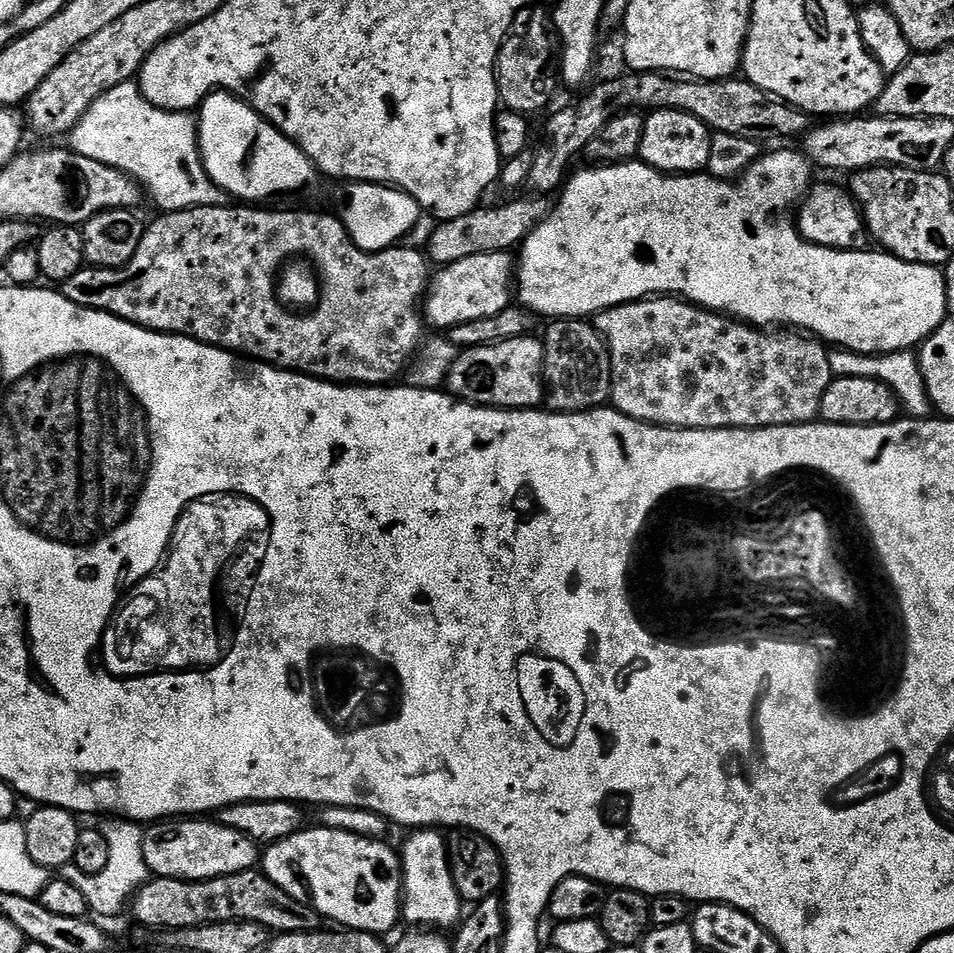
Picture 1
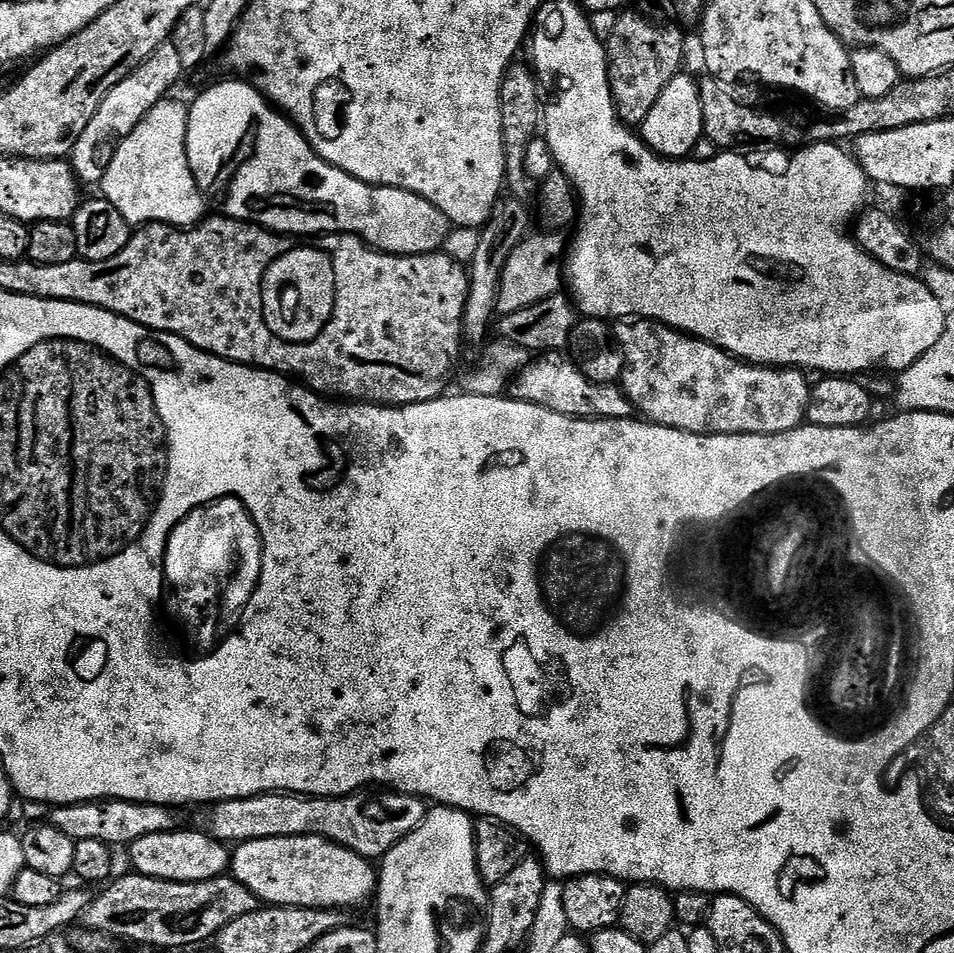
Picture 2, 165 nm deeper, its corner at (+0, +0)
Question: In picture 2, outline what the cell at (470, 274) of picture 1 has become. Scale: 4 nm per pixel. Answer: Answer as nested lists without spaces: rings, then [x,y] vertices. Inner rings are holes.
[[[544,230],[541,236],[525,235],[520,245],[510,254],[500,279],[500,299],[498,312],[500,316],[514,314],[514,310],[526,310],[539,300],[557,295],[566,280],[566,240],[556,230]]]

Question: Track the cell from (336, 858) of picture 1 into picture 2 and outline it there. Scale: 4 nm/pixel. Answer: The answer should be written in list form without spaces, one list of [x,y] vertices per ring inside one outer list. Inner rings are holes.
[[[283,836],[246,840],[235,845],[230,875],[265,905],[310,906],[349,910],[373,899],[378,872],[373,861],[320,836]]]

